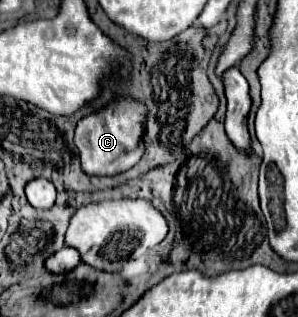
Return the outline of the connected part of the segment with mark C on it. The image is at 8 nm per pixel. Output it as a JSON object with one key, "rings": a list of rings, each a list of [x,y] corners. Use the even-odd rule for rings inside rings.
{"rings":[[[119,99],[109,107],[83,117],[75,129],[75,147],[79,151],[81,167],[87,175],[113,177],[131,169],[145,149],[137,149],[145,125],[145,105],[133,99]]]}

